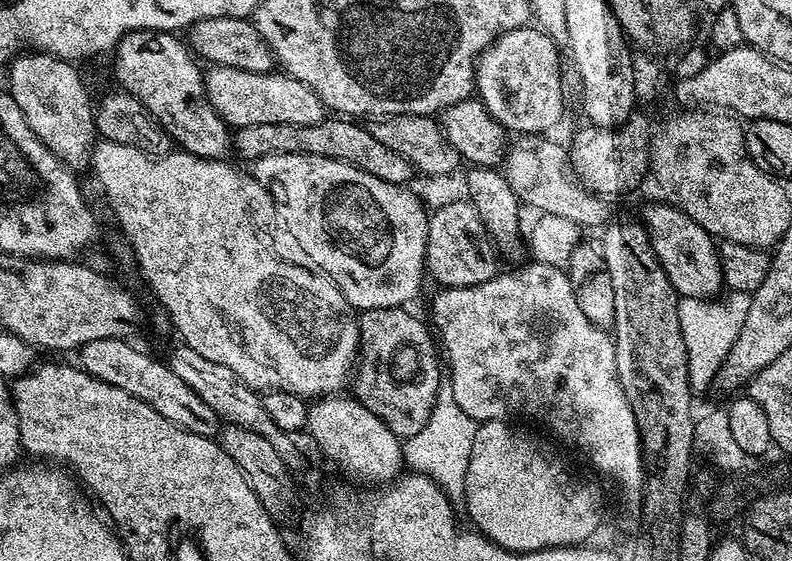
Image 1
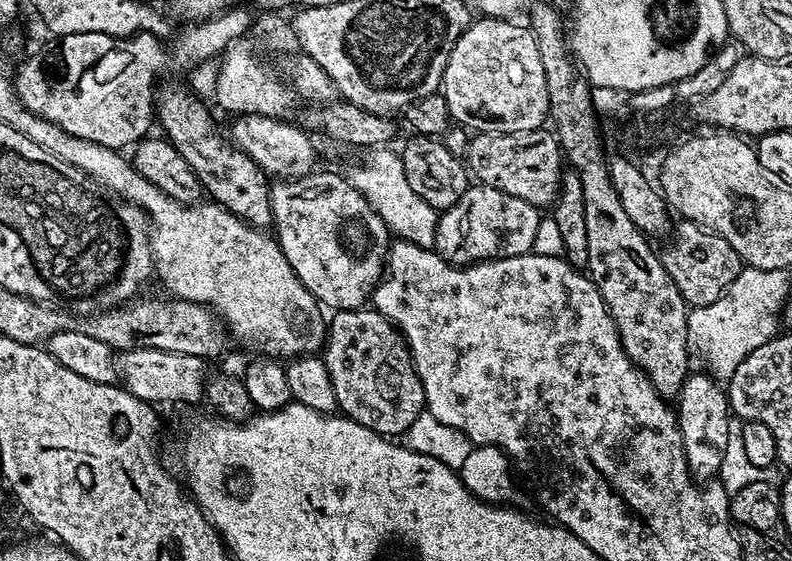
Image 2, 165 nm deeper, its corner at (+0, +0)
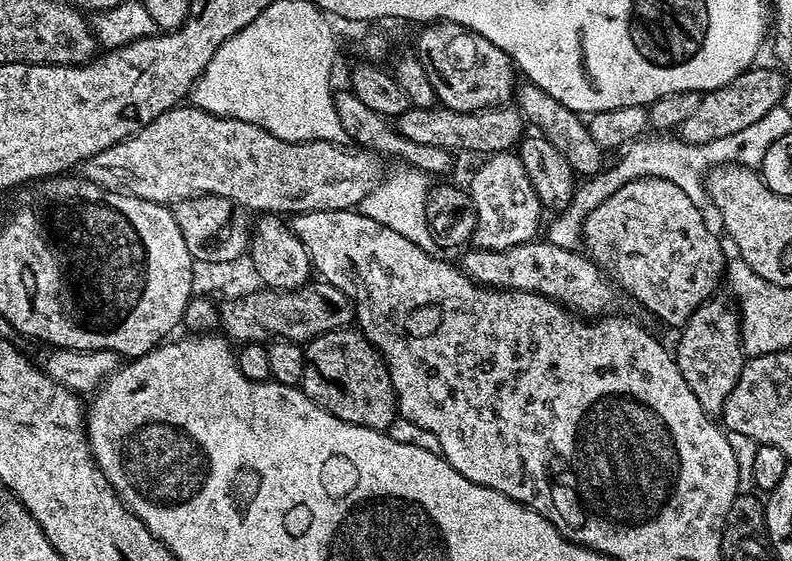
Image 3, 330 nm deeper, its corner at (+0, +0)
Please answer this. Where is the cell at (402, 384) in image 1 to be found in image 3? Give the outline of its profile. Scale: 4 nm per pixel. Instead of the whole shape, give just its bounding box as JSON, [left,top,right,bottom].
[299,326,398,430]

